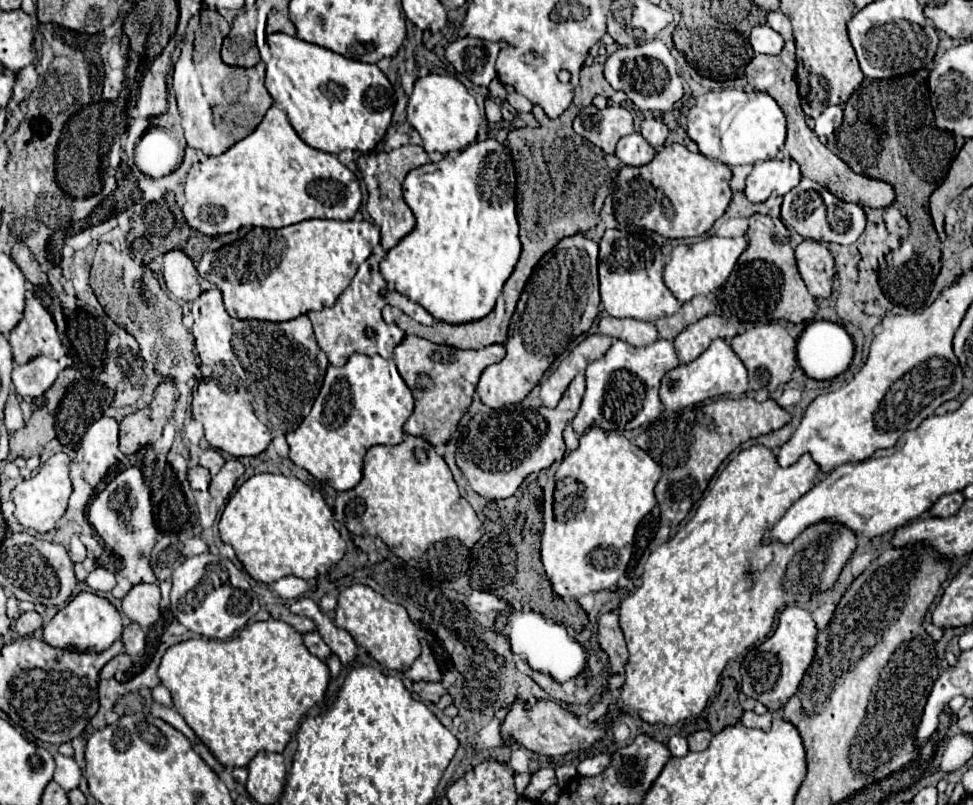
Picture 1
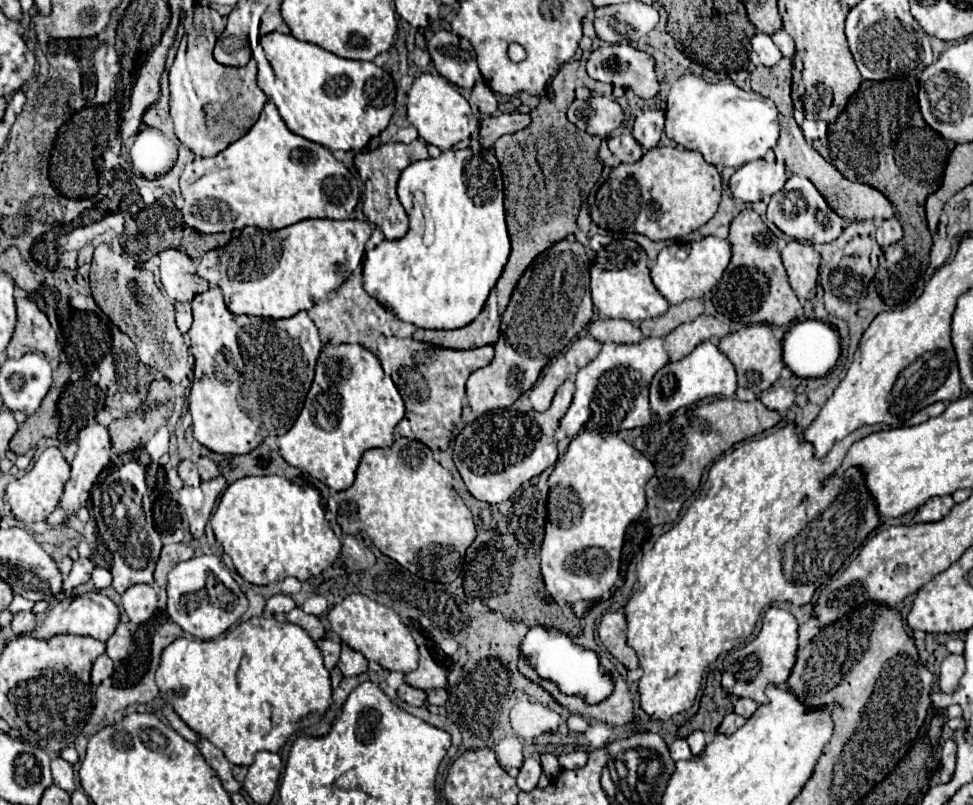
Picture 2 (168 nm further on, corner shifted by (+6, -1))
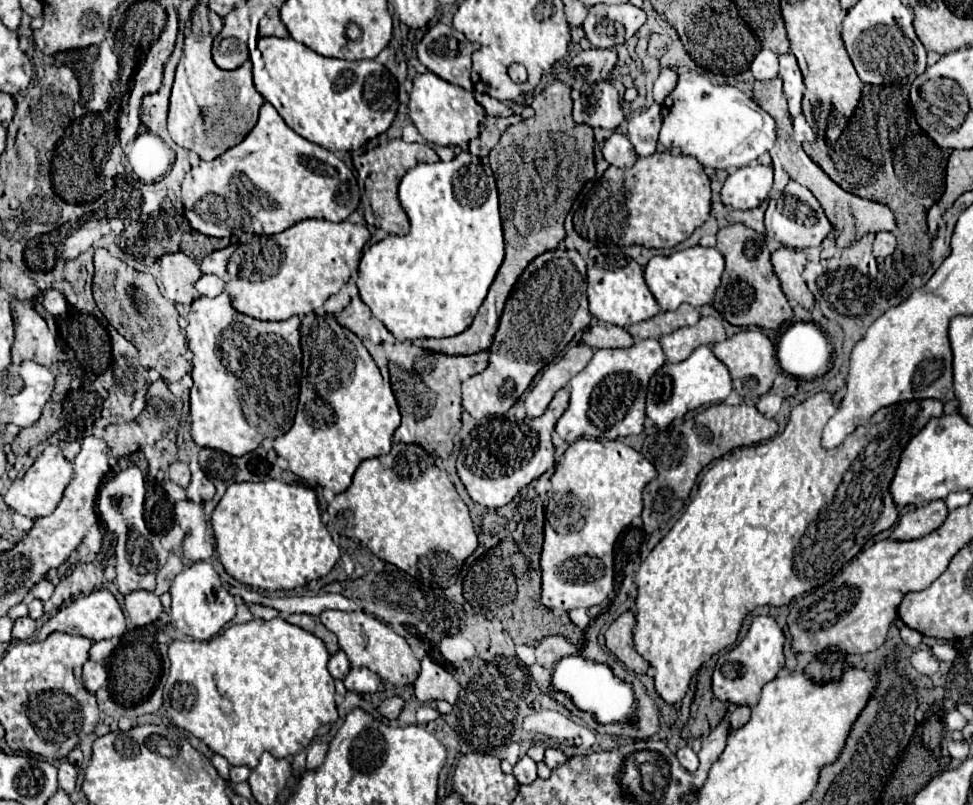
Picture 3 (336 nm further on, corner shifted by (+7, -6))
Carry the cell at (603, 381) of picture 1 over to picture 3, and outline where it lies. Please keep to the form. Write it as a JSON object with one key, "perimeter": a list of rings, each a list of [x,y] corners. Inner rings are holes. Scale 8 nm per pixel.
{"perimeter":[[[643,339],[627,349],[597,349],[589,365],[569,381],[569,407],[555,425],[555,431],[567,443],[579,437],[617,439],[639,435],[645,421],[645,393],[651,375],[665,363],[657,339]]]}

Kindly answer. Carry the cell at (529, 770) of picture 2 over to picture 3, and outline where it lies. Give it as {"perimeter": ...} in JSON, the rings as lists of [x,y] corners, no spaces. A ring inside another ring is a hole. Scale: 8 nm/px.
{"perimeter":[[[523,755],[515,767],[513,767],[513,775],[515,779],[521,783],[521,785],[529,785],[537,779],[537,767],[535,767],[535,761],[529,757],[529,755]]]}

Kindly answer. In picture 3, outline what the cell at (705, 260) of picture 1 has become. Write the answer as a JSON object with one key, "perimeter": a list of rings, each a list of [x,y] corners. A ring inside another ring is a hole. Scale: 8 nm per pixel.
{"perimeter":[[[689,247],[683,251],[677,251],[673,255],[657,255],[653,259],[649,259],[643,275],[647,281],[649,291],[653,293],[655,301],[659,303],[661,311],[675,311],[681,303],[689,303],[693,307],[701,307],[713,301],[715,291],[719,287],[721,275],[723,275],[723,255],[717,249],[709,249],[709,247]]]}

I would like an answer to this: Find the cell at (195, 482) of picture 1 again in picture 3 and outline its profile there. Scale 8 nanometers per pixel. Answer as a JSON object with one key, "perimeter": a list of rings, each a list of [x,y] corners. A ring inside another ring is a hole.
{"perimeter":[[[175,461],[169,465],[169,477],[173,483],[181,485],[181,487],[187,487],[189,481],[191,481],[191,471],[189,471],[189,465],[187,463],[181,463],[181,461]]]}

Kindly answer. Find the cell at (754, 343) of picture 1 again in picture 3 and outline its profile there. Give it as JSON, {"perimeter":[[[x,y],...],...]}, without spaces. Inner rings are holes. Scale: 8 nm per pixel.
{"perimeter":[[[750,327],[735,333],[733,337],[715,343],[713,345],[715,357],[729,369],[731,379],[733,379],[733,389],[743,397],[743,399],[757,399],[765,395],[771,385],[775,375],[781,371],[775,359],[775,345],[769,341],[769,337],[758,327]]]}

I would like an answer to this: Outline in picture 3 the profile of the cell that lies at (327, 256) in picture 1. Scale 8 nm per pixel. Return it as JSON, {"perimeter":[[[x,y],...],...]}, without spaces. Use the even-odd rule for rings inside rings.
{"perimeter":[[[305,219],[277,235],[243,233],[237,245],[229,245],[207,255],[201,261],[201,273],[219,275],[225,281],[225,293],[229,293],[233,307],[249,317],[263,321],[283,321],[293,315],[303,317],[323,307],[323,303],[349,281],[351,273],[359,267],[361,253],[369,237],[371,235],[365,225],[355,225],[349,221],[331,223],[325,219]]]}

